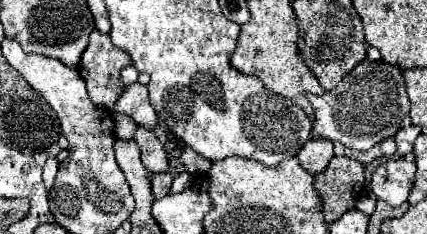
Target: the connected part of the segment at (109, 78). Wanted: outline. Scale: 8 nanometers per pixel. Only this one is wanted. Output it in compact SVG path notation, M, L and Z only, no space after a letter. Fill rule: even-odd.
M95 30L89 36L89 44L81 56L79 74L87 82L89 98L95 106L103 106L107 110L113 108L117 98L123 94L119 72L127 64L131 64L129 54L113 46L107 34Z

